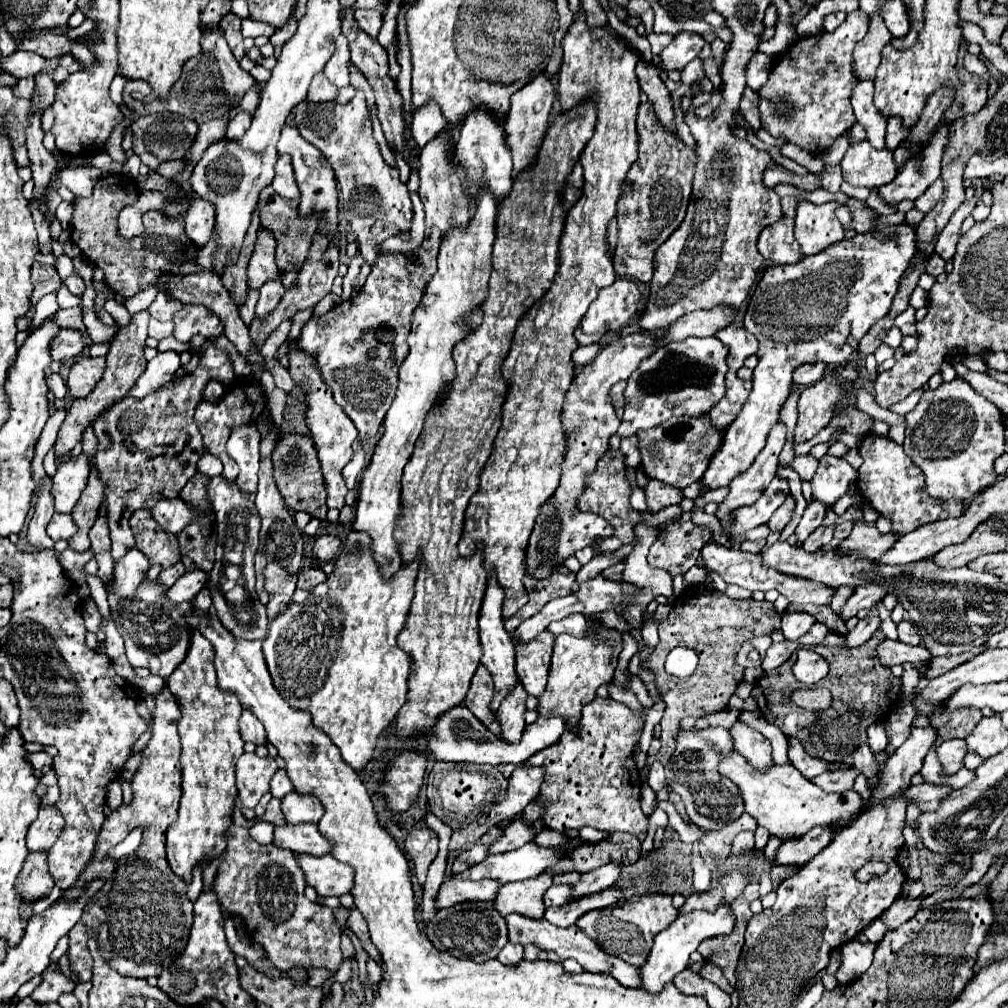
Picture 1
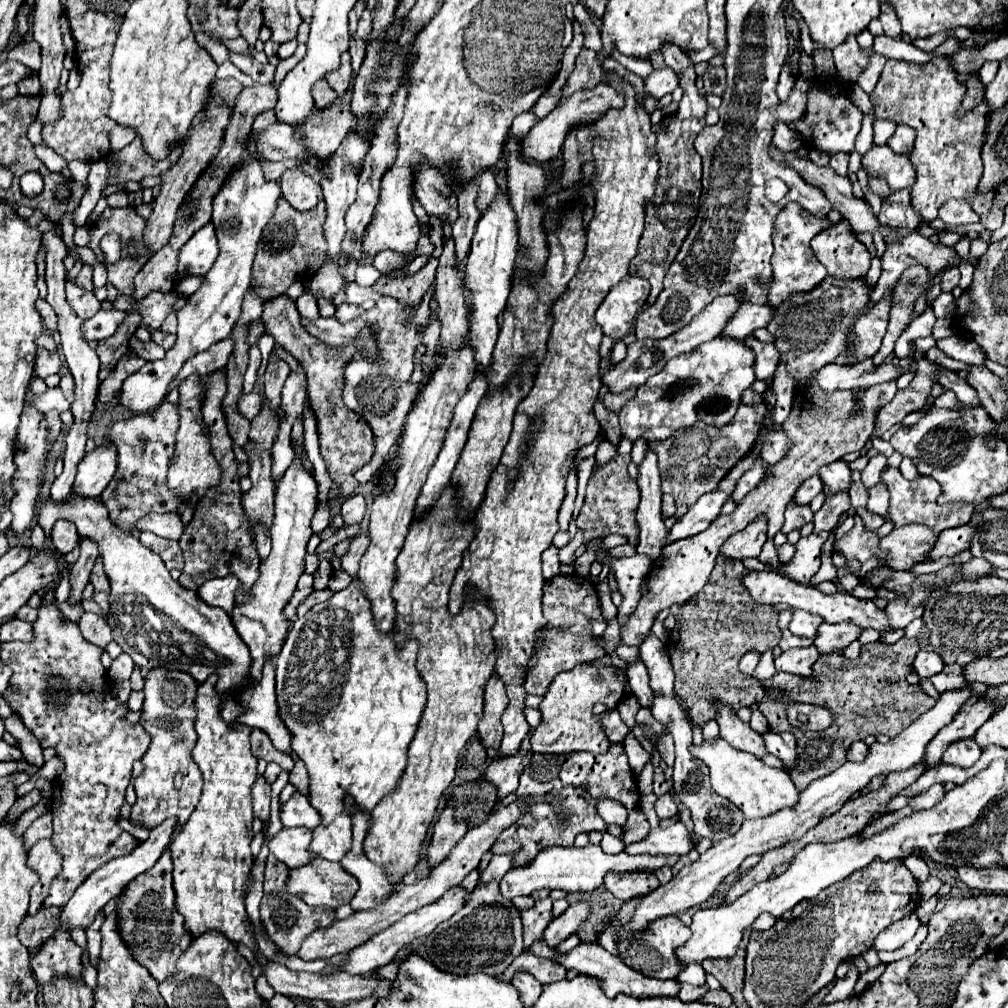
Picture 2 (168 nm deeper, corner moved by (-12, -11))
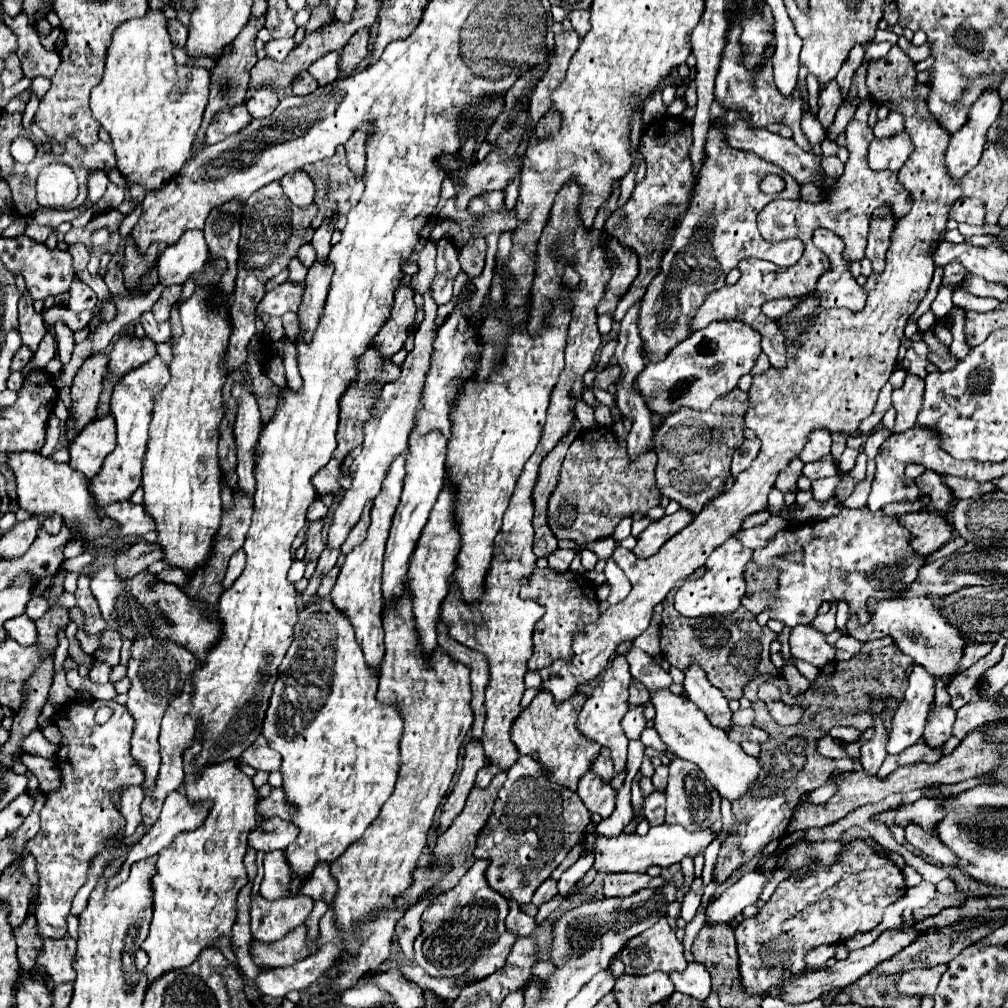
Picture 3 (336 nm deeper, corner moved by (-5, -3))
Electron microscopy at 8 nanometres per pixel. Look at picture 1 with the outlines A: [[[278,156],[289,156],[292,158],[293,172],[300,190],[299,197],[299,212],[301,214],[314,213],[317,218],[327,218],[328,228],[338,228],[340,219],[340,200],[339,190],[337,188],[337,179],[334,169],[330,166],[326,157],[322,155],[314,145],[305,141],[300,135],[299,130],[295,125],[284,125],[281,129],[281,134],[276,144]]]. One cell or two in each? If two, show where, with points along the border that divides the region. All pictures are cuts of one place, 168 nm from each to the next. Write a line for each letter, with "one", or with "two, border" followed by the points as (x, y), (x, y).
A: one

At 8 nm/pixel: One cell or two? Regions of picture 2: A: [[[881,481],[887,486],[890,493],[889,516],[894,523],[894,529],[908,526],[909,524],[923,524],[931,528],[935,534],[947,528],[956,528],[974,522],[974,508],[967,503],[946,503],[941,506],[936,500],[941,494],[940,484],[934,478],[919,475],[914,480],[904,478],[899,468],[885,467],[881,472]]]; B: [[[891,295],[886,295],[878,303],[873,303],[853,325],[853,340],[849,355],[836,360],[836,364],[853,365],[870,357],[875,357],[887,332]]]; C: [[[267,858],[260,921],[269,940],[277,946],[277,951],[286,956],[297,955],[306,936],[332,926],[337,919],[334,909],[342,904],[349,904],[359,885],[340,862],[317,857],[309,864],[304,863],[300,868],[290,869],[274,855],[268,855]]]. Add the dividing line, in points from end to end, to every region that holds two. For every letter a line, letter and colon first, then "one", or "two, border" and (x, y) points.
A: one
B: one
C: two, border (291, 869), (285, 886), (289, 891), (297, 894), (312, 906), (328, 906), (333, 909)

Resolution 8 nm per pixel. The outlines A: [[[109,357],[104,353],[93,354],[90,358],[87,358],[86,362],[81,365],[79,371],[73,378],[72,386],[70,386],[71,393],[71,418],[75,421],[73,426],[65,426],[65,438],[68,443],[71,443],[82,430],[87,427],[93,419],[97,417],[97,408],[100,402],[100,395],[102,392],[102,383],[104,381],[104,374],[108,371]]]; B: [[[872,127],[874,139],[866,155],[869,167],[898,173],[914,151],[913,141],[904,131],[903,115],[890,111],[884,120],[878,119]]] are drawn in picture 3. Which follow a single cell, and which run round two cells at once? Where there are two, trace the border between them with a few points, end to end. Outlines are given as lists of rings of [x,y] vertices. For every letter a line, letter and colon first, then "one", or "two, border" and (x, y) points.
A: one
B: two, border (904, 131), (889, 135), (874, 139)

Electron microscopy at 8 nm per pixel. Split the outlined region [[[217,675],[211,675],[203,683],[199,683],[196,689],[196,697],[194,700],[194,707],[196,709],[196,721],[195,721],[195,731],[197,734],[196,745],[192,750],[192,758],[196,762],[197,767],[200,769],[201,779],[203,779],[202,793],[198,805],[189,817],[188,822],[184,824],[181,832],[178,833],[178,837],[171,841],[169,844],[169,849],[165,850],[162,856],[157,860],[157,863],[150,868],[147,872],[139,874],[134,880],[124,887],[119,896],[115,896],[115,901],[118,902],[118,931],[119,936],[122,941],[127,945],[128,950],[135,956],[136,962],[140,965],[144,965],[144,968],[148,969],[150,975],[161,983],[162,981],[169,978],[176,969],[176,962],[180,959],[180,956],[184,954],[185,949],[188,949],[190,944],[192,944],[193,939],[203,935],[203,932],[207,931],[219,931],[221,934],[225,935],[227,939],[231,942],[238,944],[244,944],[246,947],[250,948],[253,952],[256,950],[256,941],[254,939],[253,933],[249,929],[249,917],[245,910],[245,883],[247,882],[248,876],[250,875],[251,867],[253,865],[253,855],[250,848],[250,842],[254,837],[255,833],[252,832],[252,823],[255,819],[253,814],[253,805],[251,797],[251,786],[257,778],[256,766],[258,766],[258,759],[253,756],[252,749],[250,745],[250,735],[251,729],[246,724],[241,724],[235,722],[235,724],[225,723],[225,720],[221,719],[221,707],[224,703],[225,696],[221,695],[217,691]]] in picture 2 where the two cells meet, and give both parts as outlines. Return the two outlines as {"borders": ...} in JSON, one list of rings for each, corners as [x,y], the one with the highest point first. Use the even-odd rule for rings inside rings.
{"borders":[[[[211,675],[203,683],[199,683],[199,686],[196,689],[196,697],[194,700],[194,707],[196,709],[196,721],[195,721],[195,731],[197,734],[196,745],[192,750],[192,758],[196,762],[197,767],[200,769],[201,779],[203,779],[202,793],[198,805],[192,812],[192,815],[189,817],[188,822],[184,824],[181,829],[181,832],[178,833],[178,837],[171,841],[169,844],[170,854],[172,858],[173,865],[173,888],[176,894],[176,909],[180,913],[181,917],[185,918],[185,931],[189,931],[191,938],[196,939],[196,937],[203,935],[203,932],[207,931],[219,931],[221,934],[225,935],[227,939],[230,939],[231,942],[238,944],[244,944],[246,947],[250,948],[253,952],[256,950],[256,941],[254,939],[253,933],[249,929],[249,917],[245,910],[245,883],[247,882],[248,876],[250,875],[251,867],[253,865],[253,855],[250,848],[250,842],[254,837],[255,833],[252,832],[252,823],[255,819],[253,814],[253,805],[251,797],[251,786],[254,784],[254,781],[257,778],[256,766],[258,766],[258,759],[256,756],[253,756],[252,749],[250,745],[250,735],[251,729],[246,724],[241,724],[235,722],[235,724],[225,723],[225,720],[221,719],[221,707],[224,703],[225,696],[221,695],[217,691],[217,675]]],[[[167,849],[150,870],[139,874],[119,896],[115,896],[119,936],[135,956],[136,962],[144,965],[158,983],[169,978],[176,969],[176,962],[193,942],[189,931],[185,931],[185,918],[176,909],[172,872],[172,858],[170,849]]]]}

